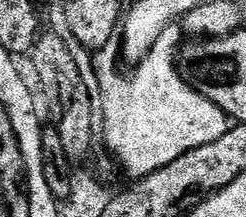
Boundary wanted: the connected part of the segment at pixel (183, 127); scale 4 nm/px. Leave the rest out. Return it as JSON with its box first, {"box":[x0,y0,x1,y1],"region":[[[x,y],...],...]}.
{"box":[94,25,229,180],"region":[[[178,25],[165,28],[153,44],[153,48],[134,67],[131,75],[122,74],[115,67],[121,58],[121,46],[112,40],[94,55],[96,74],[100,80],[101,98],[104,100],[105,146],[115,153],[115,158],[128,170],[132,179],[138,180],[157,172],[157,168],[165,168],[165,164],[173,164],[177,156],[185,156],[193,148],[201,148],[201,144],[213,144],[213,140],[221,140],[229,129],[227,113],[217,104],[213,104],[205,96],[196,92],[194,85],[188,82],[179,72],[176,54],[181,46],[181,30]]]}

